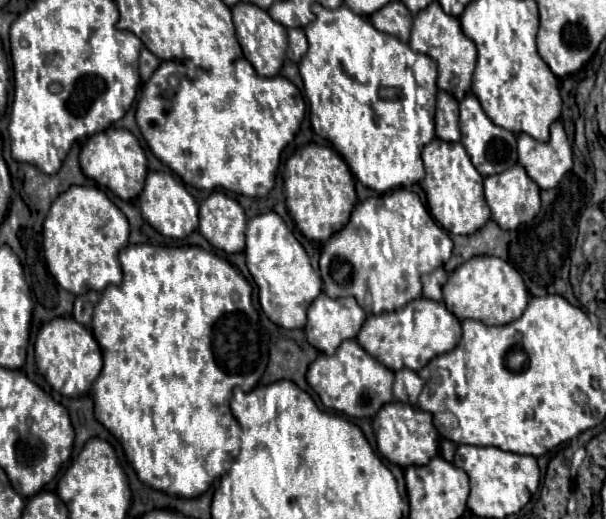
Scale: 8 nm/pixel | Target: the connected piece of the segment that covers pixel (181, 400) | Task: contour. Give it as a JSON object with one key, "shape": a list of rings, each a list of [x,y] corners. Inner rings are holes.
{"shape":[[[130,245],[130,247],[122,249],[122,253],[120,253],[120,265],[122,265],[122,273],[124,273],[122,283],[120,283],[120,285],[108,285],[108,287],[102,291],[100,301],[98,301],[98,305],[94,307],[94,317],[92,317],[92,333],[94,333],[94,337],[96,337],[96,341],[98,341],[100,349],[102,349],[102,359],[104,359],[102,373],[98,375],[98,379],[96,379],[94,385],[92,385],[92,399],[94,399],[96,419],[122,443],[122,449],[124,449],[128,461],[132,463],[138,479],[140,479],[144,485],[148,485],[148,487],[152,487],[152,489],[156,489],[156,491],[164,491],[164,493],[168,493],[168,495],[184,497],[184,499],[196,499],[196,497],[200,497],[202,493],[206,493],[206,491],[210,489],[212,484],[215,487],[214,493],[216,493],[216,487],[218,487],[218,483],[220,483],[222,473],[226,473],[226,469],[230,469],[230,461],[234,461],[234,457],[236,457],[238,451],[240,451],[240,439],[238,439],[238,435],[236,435],[236,433],[238,433],[238,425],[236,425],[236,421],[234,421],[234,417],[232,417],[232,411],[230,411],[230,407],[228,407],[230,397],[232,397],[232,389],[234,389],[234,387],[242,387],[242,389],[248,393],[248,391],[252,391],[252,389],[258,385],[260,377],[264,375],[264,365],[260,363],[260,347],[258,347],[258,311],[256,311],[254,305],[252,305],[252,287],[250,287],[250,283],[240,275],[240,271],[238,271],[236,267],[232,267],[226,259],[222,259],[222,257],[218,257],[218,255],[214,255],[214,253],[210,253],[210,251],[204,251],[204,249],[200,249],[200,247]]]}

